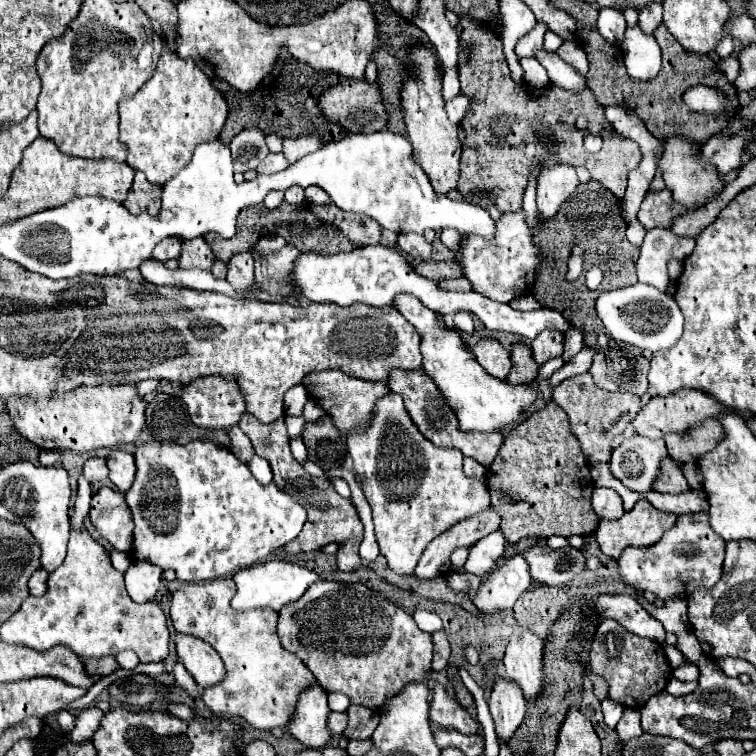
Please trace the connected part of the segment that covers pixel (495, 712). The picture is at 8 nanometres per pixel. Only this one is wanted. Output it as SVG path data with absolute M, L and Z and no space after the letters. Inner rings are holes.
M498 680L492 688L488 704L498 740L508 742L526 714L526 700L522 696L522 690L510 680Z

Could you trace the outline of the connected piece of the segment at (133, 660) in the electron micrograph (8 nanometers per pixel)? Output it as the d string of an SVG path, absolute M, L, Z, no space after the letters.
M124 650L124 652L120 652L120 654L116 656L116 660L118 660L120 668L124 668L124 670L134 670L134 668L140 664L138 656L136 656L132 650Z

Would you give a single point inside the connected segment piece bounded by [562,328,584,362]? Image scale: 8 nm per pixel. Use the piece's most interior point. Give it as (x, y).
(573, 343)

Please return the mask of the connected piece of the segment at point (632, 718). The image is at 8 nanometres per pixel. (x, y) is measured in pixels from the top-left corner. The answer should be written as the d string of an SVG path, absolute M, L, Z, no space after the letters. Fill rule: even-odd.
M626 708L618 726L616 726L616 732L618 732L618 738L620 742L628 742L630 738L634 736L640 736L642 734L642 728L640 728L641 714L638 709Z

